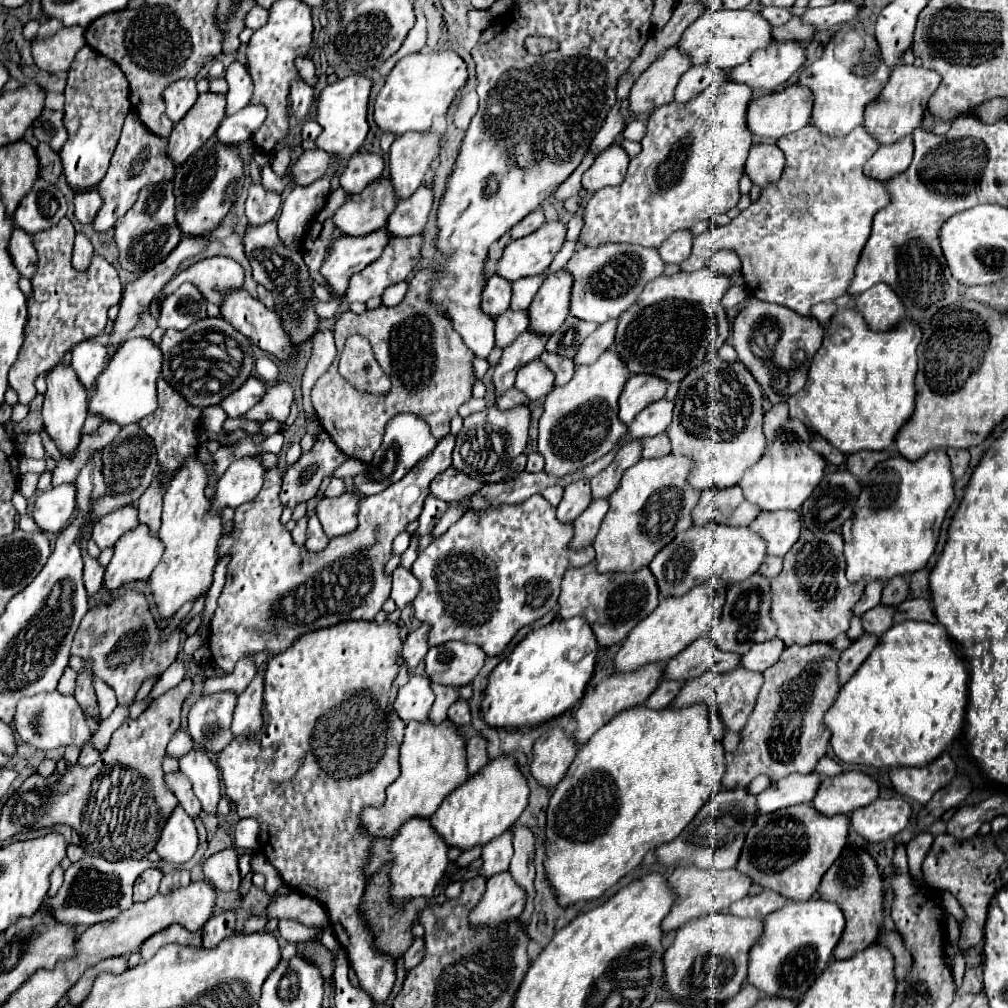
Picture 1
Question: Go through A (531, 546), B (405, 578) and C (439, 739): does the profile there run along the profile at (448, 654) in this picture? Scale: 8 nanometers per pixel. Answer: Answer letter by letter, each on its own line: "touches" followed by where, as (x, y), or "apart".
A: touches (462, 641)
B: apart
C: apart

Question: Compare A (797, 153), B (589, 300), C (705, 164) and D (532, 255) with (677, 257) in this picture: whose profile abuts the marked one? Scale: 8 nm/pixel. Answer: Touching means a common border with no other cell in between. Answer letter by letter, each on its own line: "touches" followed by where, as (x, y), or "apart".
A: touches (690, 252)
B: touches (660, 257)
C: touches (670, 235)
D: apart

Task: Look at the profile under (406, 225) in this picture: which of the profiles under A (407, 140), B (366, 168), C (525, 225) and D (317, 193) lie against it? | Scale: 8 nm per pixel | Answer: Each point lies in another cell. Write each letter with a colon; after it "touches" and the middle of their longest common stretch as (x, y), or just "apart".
A: touches (412, 194)
B: apart
C: apart
D: apart

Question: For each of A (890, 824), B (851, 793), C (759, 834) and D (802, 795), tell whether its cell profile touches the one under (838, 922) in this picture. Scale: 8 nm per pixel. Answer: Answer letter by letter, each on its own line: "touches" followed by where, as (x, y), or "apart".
A: apart
B: apart
C: touches (803, 900)
D: apart

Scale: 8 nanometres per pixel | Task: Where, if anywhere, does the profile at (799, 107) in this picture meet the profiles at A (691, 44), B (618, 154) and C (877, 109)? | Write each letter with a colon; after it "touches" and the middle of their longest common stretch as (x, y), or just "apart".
A: apart
B: apart
C: apart

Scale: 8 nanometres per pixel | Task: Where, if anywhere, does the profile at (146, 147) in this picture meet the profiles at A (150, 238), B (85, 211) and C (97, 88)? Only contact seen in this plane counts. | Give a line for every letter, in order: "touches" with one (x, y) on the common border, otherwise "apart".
A: touches (137, 197)
B: touches (101, 203)
C: touches (114, 148)

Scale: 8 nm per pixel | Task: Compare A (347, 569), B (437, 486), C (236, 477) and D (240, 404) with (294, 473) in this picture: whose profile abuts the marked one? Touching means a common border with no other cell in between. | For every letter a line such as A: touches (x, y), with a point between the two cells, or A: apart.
A: touches (280, 490)
B: apart
C: apart
D: apart

